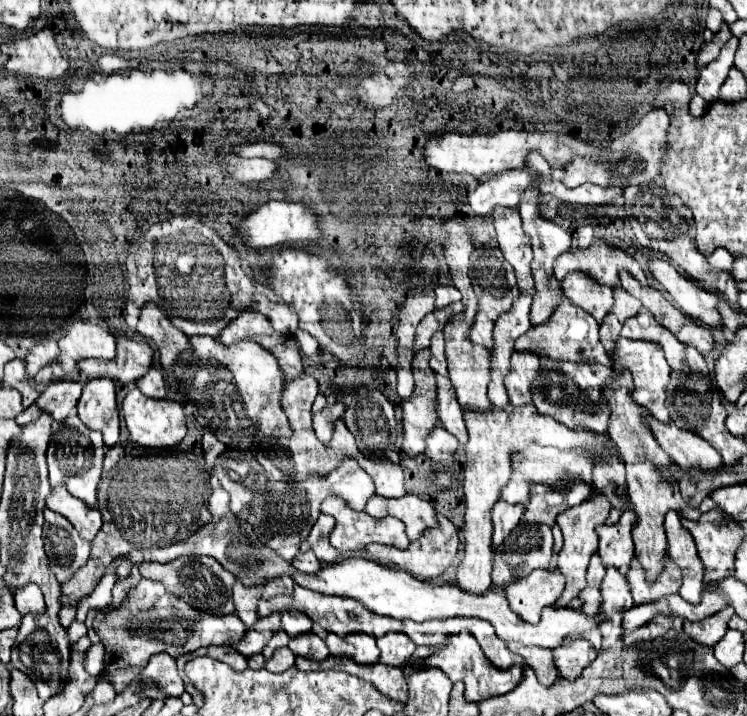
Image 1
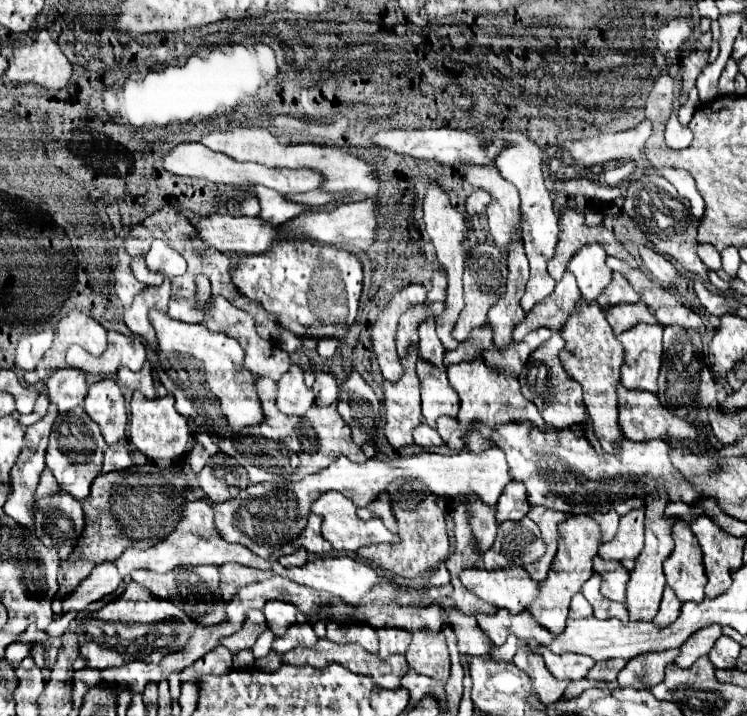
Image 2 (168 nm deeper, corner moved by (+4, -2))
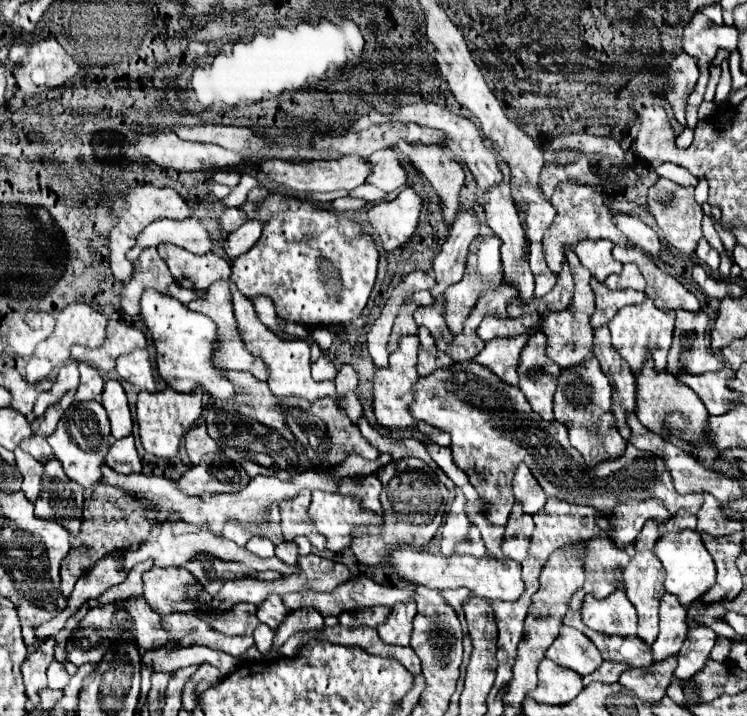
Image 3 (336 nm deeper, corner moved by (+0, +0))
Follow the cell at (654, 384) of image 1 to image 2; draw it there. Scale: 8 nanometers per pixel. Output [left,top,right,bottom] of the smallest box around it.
[617,322,661,392]

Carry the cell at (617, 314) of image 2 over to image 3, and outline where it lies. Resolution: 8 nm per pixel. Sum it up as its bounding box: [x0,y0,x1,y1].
[591,280,645,328]

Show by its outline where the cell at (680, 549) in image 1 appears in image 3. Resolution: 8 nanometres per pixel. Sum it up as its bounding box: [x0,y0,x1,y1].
[655,530,715,606]

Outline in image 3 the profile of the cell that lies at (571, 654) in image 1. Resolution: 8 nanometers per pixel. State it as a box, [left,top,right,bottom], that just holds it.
[545,626,603,676]

